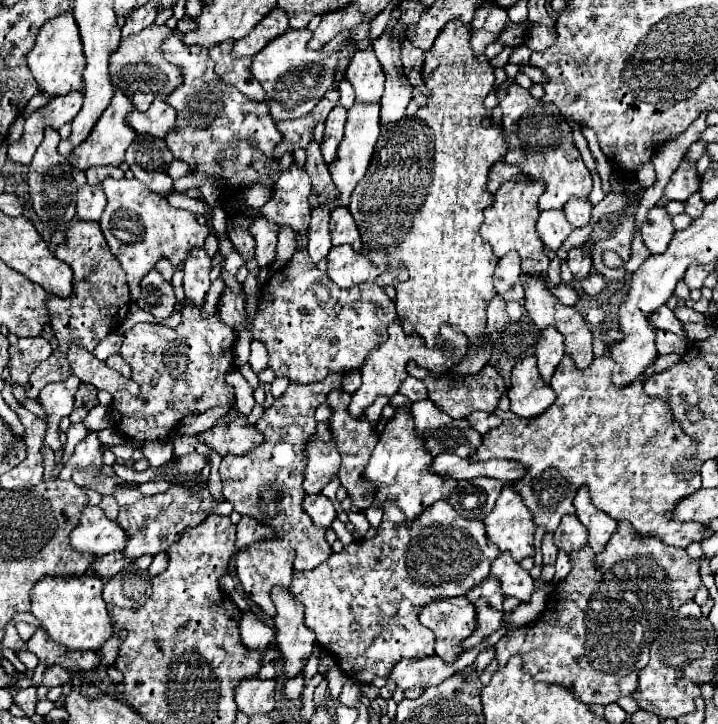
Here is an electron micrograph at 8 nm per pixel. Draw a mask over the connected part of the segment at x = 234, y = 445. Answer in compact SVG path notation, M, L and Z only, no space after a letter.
M238 418L226 426L214 426L200 434L200 442L214 448L220 456L232 454L244 454L252 448L256 448L264 438L260 432L256 432L254 426L246 424L246 418Z

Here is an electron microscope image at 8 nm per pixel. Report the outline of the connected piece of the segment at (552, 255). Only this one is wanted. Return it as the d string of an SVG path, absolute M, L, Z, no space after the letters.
M546 252L546 256L550 258L550 268L548 268L548 278L552 280L552 284L560 284L560 258L556 256L556 252Z

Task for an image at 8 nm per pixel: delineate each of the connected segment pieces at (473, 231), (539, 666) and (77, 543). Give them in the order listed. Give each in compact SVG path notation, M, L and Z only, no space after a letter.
M456 20L440 32L434 46L426 52L422 78L430 90L428 104L414 116L404 116L400 124L382 128L370 168L354 188L348 208L362 236L362 254L384 272L404 268L410 274L406 282L396 284L396 310L404 334L416 334L434 348L440 328L448 324L468 338L470 350L476 350L486 328L486 306L496 296L492 276L498 258L478 232L484 210L494 200L486 192L486 174L504 156L502 130L482 126L482 118L490 114L484 98L494 88L494 70L484 54L474 56L468 44L468 26Z
M622 520L600 556L586 546L584 550L570 554L570 564L570 574L550 592L538 622L534 626L510 630L506 636L520 636L520 648L535 648L534 658L538 662L522 664L534 680L560 684L580 702L606 706L636 690L638 674L650 660L652 640L656 640L656 636L676 616L678 606L692 600L696 590L702 586L700 560L690 558L684 548L672 548L662 540L656 540L656 536L636 536L632 526Z
M98 506L82 508L78 526L70 534L70 548L76 552L88 552L92 556L104 556L124 548L126 532L104 516Z

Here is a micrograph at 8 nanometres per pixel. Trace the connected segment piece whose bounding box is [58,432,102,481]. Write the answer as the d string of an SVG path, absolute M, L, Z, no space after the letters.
M90 432L88 438L76 446L76 450L72 452L70 460L64 464L58 478L63 481L72 480L72 474L76 470L98 470L100 466L102 466L100 440L96 432Z

